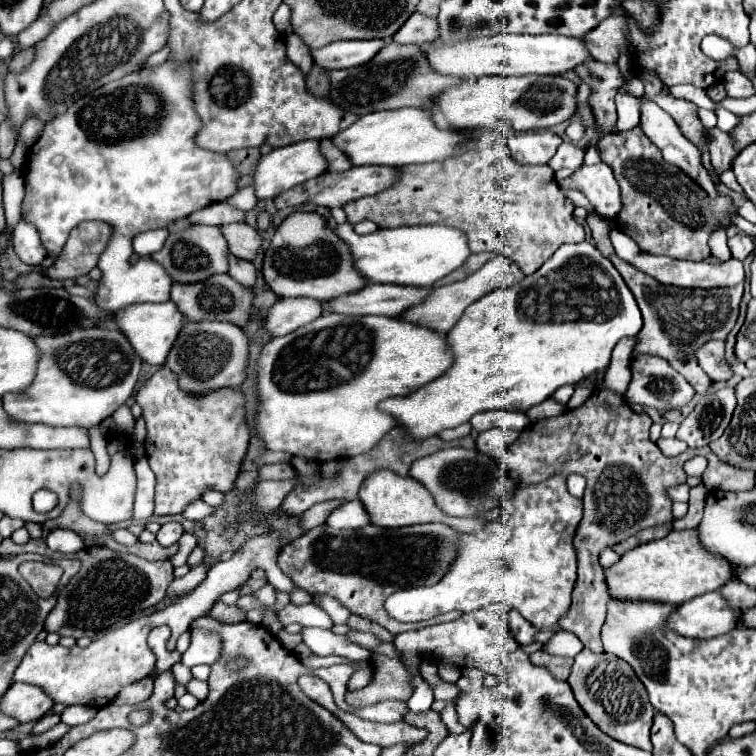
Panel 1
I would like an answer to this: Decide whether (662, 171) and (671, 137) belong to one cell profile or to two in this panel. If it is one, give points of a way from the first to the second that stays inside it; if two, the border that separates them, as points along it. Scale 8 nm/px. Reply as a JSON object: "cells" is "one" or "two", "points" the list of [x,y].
{"cells":"two","points":[[639,126],[645,133],[645,136],[653,144],[657,145],[658,151],[661,151],[666,161],[677,165],[677,168],[684,169],[711,196]]}

